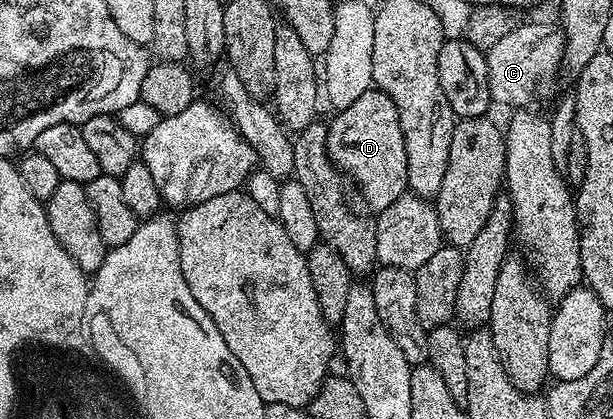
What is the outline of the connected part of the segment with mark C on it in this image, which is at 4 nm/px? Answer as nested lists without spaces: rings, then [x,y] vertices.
[[[522,21],[486,53],[485,59],[490,99],[496,105],[525,108],[537,93],[545,98],[552,96],[557,73],[562,73],[565,61],[565,33],[554,23]]]

